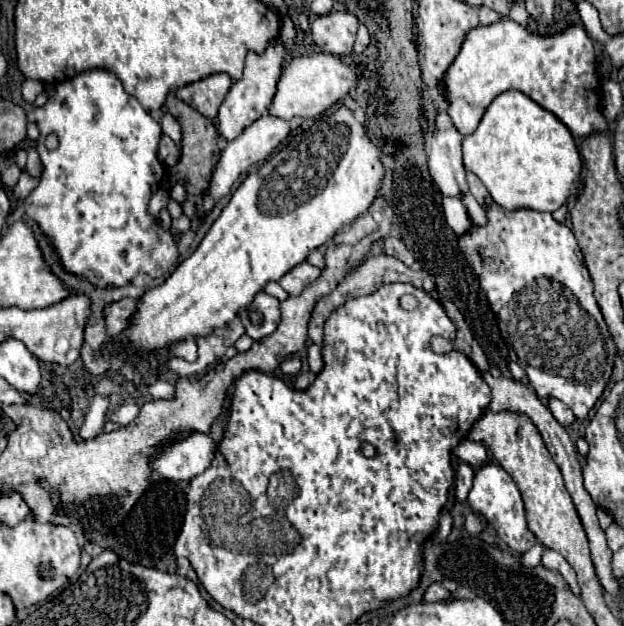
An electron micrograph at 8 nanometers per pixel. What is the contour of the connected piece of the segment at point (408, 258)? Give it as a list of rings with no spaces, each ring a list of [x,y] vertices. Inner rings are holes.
[[[385,239],[385,253],[387,255],[393,255],[397,259],[401,259],[405,265],[413,265],[413,255],[409,253],[409,249],[403,245],[401,239]]]

